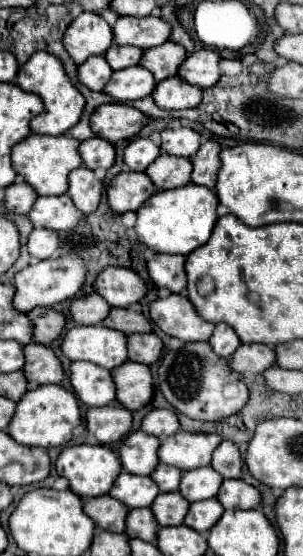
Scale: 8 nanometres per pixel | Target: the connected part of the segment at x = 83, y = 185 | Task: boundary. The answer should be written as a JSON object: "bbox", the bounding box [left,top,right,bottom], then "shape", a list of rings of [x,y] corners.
{"bbox":[69,168,103,214],"shape":[[[77,168],[69,174],[69,198],[73,200],[75,208],[83,214],[91,214],[97,210],[101,194],[103,194],[103,182],[93,176],[87,168]]]}

